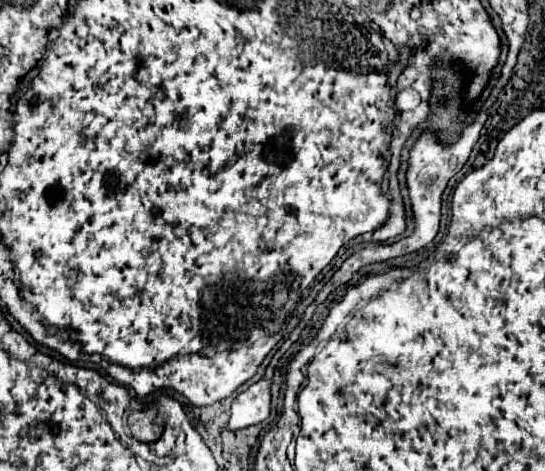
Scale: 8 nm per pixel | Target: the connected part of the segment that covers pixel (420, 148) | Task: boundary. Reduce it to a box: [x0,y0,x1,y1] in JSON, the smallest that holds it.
[332,94,494,284]

